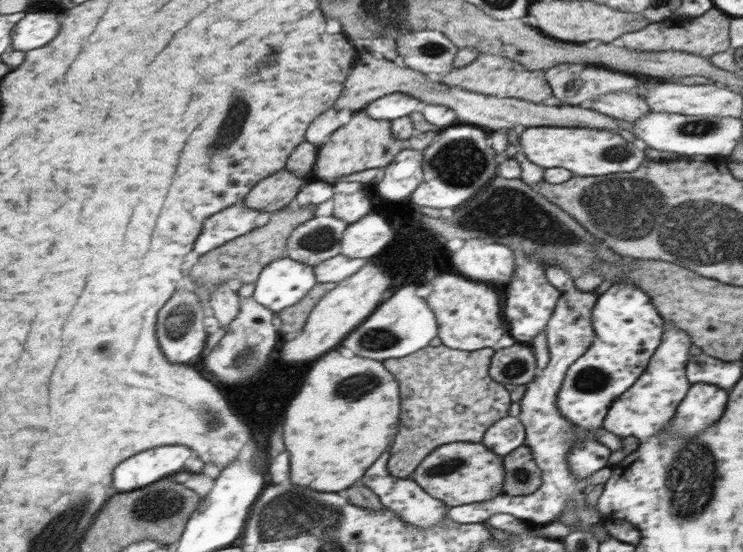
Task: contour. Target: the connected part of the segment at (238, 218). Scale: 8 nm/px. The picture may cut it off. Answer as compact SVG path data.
M243 200L223 208L223 212L217 212L217 216L213 216L209 224L205 224L205 232L201 232L201 238L197 240L197 246L193 250L202 255L227 241L247 234L257 227L255 217L259 213L246 206Z

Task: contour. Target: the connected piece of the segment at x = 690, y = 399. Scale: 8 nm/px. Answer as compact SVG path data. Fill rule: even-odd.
M691 384L665 425L669 436L689 438L719 420L727 394L713 384Z

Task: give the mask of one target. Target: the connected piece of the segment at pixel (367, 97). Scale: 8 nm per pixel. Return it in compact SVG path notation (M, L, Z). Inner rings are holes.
M371 52L361 54L352 71L349 72L345 80L344 90L332 107L335 110L350 110L356 112L361 108L373 103L373 100L380 99L381 96L392 92L402 92L417 100L430 105L441 105L450 108L461 122L477 124L477 126L487 126L491 130L499 132L503 129L517 129L519 126L549 126L549 124L559 124L568 128L587 128L599 131L617 132L625 125L618 119L601 114L591 109L577 106L541 106L541 104L529 104L523 100L513 100L512 98L493 98L481 94L473 94L461 88L453 88L436 78L428 77L417 70L405 68L398 61L389 61Z

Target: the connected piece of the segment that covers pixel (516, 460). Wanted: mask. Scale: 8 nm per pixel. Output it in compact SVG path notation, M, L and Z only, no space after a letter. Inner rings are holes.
M518 446L502 458L501 464L505 470L504 494L527 496L537 491L541 484L541 470L533 460L532 449Z

